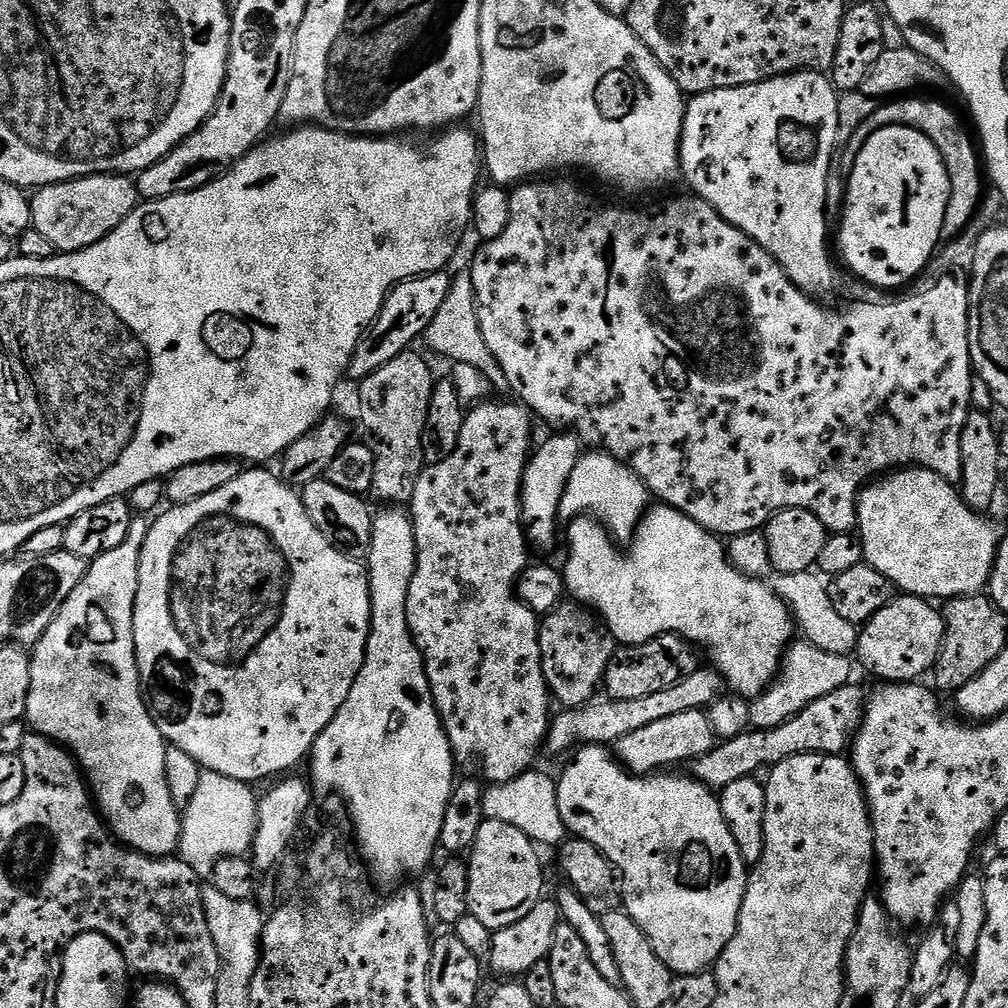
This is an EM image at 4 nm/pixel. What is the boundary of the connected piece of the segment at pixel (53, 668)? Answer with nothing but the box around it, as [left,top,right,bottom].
[26,523,182,858]

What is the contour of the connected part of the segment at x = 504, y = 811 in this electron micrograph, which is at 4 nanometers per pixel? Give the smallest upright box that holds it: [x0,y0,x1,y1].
[483,770,568,847]

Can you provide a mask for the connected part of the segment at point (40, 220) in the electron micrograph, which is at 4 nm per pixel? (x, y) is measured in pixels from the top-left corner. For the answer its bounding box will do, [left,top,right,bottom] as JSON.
[31,174,138,253]

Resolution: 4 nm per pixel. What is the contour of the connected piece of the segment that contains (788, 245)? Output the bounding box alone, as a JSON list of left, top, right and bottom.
[680,70,840,298]

